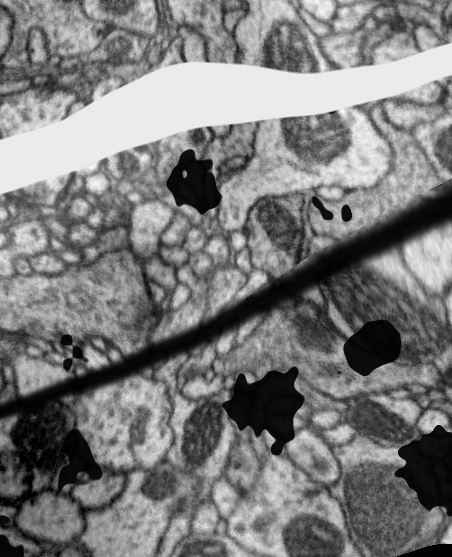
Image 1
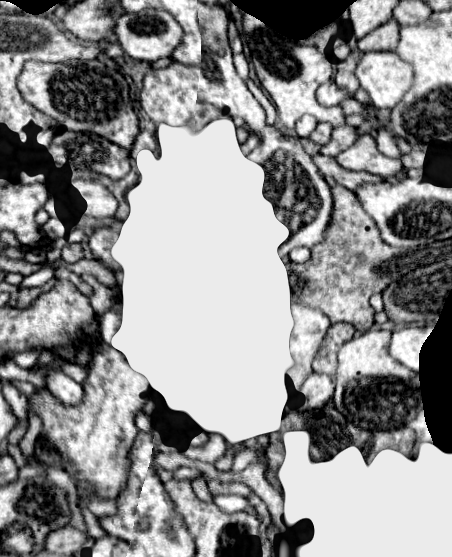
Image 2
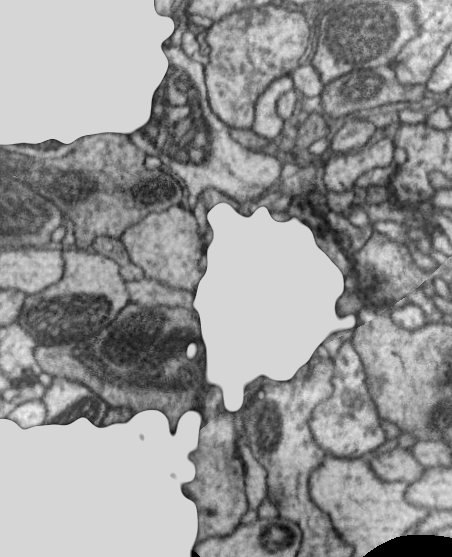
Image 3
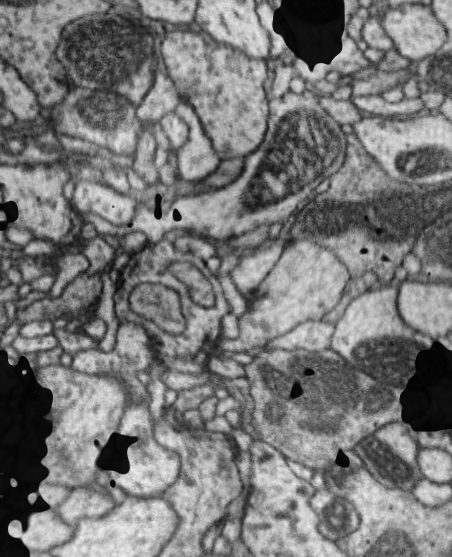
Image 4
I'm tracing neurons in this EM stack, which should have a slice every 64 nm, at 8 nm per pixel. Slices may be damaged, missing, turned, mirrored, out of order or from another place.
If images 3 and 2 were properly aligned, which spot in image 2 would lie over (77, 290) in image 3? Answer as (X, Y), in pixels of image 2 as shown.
(369, 373)

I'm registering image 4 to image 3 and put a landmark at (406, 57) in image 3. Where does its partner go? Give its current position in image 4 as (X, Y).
(58, 80)

